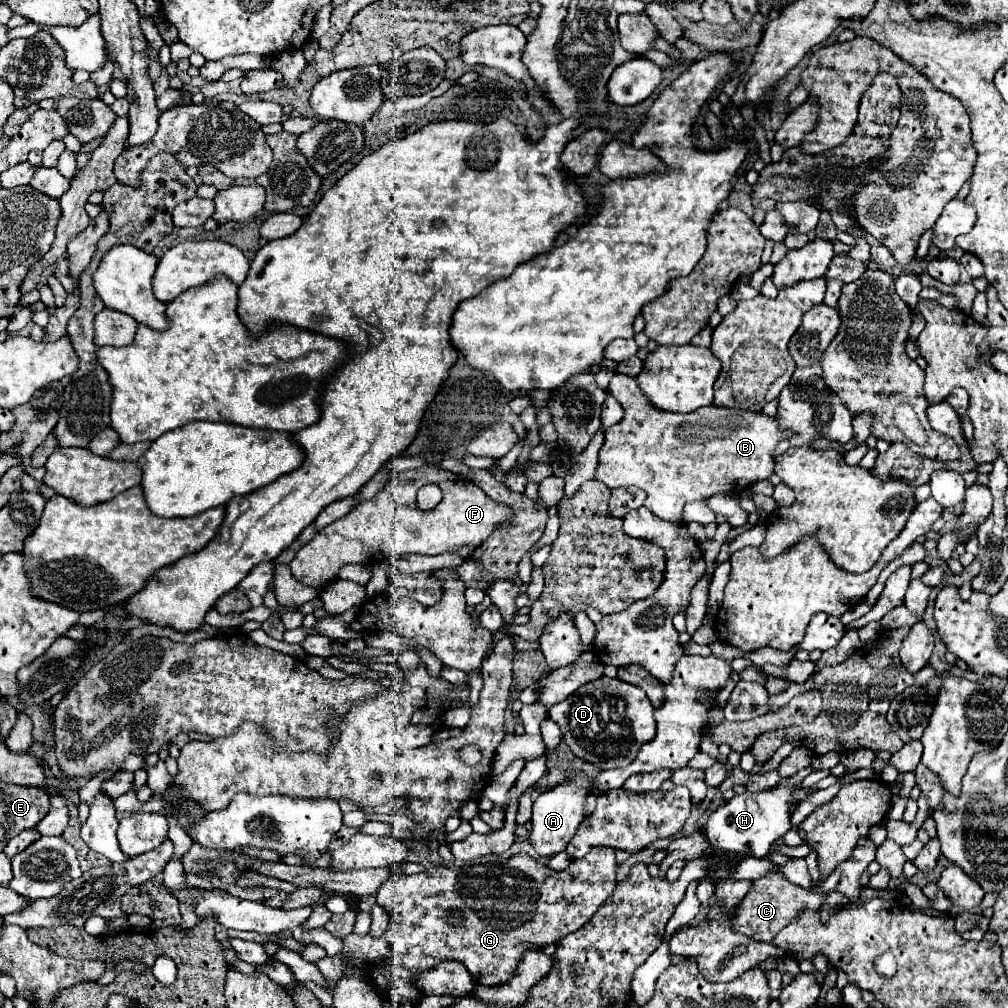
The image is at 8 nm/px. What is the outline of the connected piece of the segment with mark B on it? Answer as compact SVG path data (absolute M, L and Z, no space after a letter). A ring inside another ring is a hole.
M613 375L609 383L609 393L613 395L625 415L623 419L605 429L605 445L599 451L599 465L595 469L595 479L605 483L609 489L617 487L641 487L651 499L651 513L659 515L665 521L683 523L683 507L691 501L703 501L711 493L739 493L757 479L767 479L773 473L773 449L781 439L789 439L789 433L779 427L775 417L763 413L747 413L743 409L725 409L725 407L703 407L687 417L679 413L663 413L647 403L647 397L639 393L639 385L633 377Z

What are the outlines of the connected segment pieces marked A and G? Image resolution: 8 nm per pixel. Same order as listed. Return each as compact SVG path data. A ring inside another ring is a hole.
M581 777L575 781L563 781L555 789L549 789L535 799L533 819L531 819L533 827L531 827L529 843L535 847L537 859L549 859L549 857L565 851L567 843L571 841L571 837L575 835L577 827L583 821L583 809L585 809L587 797L589 797L589 779Z
M593 847L585 857L571 861L565 871L553 871L543 861L529 855L517 855L503 863L459 869L437 865L419 875L389 879L377 893L377 905L389 913L387 931L381 939L347 935L349 943L343 943L343 955L375 961L397 957L409 969L411 977L423 973L423 969L431 969L431 965L439 965L439 961L459 961L469 969L471 977L475 977L477 985L503 985L513 977L525 951L557 943L591 921L607 895L615 889L615 869L615 851L609 847Z

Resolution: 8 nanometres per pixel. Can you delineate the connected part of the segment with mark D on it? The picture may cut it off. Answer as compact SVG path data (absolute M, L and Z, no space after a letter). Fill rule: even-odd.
M601 677L599 681L581 685L567 701L553 705L549 709L549 719L553 719L563 733L565 743L575 757L597 765L599 769L627 767L639 753L643 743L655 737L653 705L643 693L643 689L629 685L621 679Z

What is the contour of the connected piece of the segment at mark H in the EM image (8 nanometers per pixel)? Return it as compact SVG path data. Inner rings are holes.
M783 779L779 787L763 793L741 793L735 795L731 801L723 803L705 823L703 835L705 839L719 849L733 851L733 853L749 853L753 857L765 857L771 845L781 839L793 825L791 825L791 811L793 805L789 803L791 793L799 787L791 787L789 779Z

